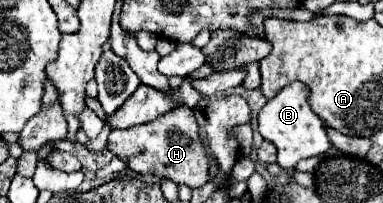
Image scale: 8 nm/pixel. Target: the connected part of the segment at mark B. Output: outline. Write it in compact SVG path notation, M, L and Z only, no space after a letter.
M300 82L288 84L272 100L266 102L258 114L258 130L262 138L274 142L278 148L278 164L282 168L294 168L298 160L324 154L330 148L326 126L320 116L312 112L312 106L308 104L308 88Z

